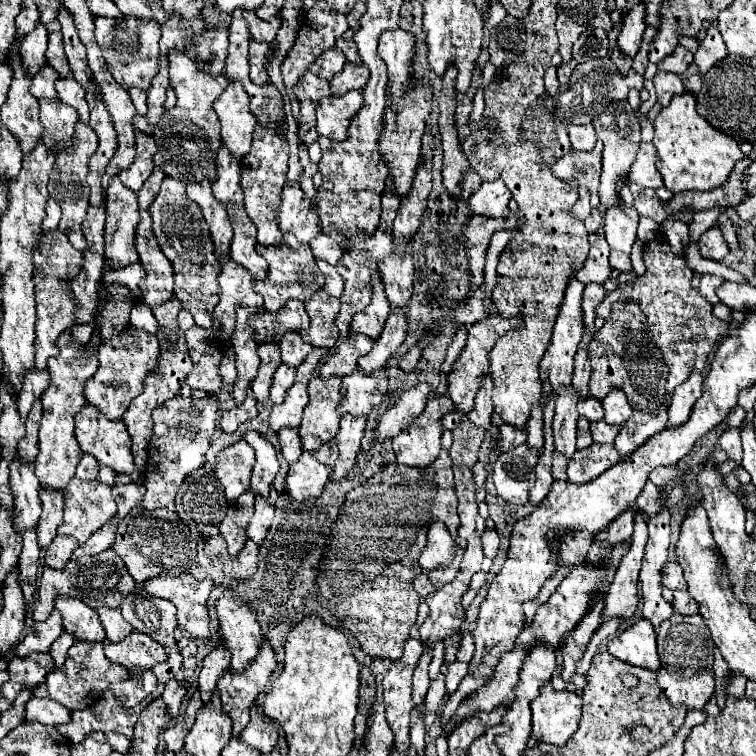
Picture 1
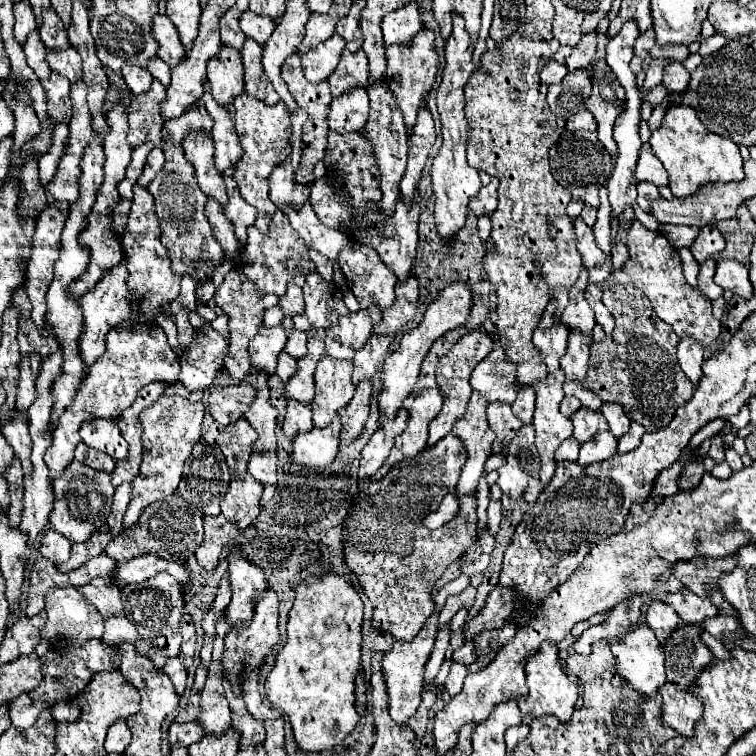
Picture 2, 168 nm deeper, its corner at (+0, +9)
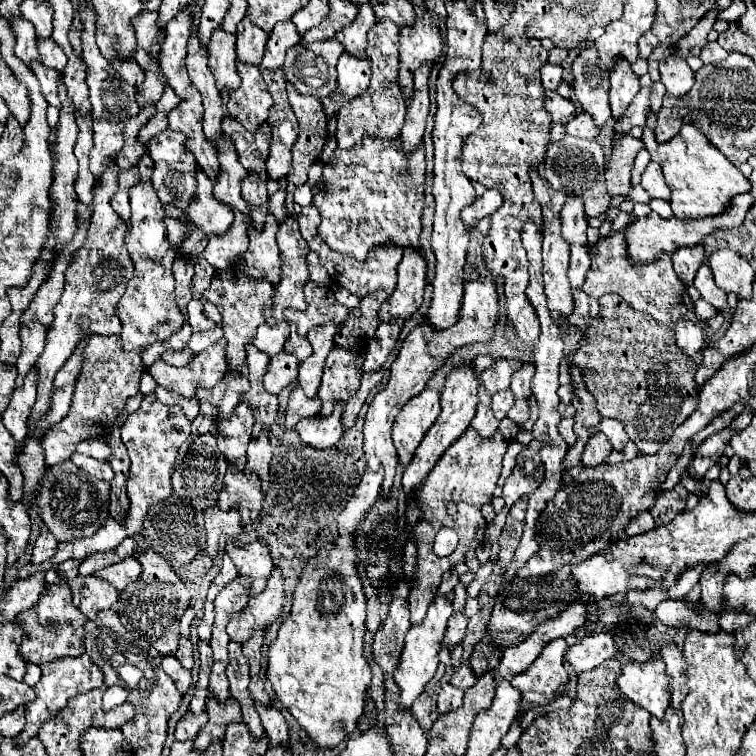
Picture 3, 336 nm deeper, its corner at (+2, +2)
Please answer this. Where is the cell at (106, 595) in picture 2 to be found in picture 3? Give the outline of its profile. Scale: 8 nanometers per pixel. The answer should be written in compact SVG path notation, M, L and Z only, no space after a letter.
M77 576L69 582L69 586L75 606L83 610L89 620L95 620L101 610L111 608L119 600L117 590L95 576Z

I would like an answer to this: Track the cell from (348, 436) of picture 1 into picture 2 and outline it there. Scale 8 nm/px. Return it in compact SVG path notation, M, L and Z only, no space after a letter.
M365 379L357 385L355 397L349 401L347 407L341 409L343 429L341 429L341 445L349 445L365 427L369 417L369 399L371 399L371 383Z

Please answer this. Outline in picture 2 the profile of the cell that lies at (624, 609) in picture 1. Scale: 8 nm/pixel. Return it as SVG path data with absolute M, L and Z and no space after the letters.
M633 597L633 599L627 599L625 603L619 603L617 607L611 609L609 617L601 623L601 625L595 625L595 627L589 627L575 643L573 643L573 649L575 653L581 653L581 655L589 655L591 653L591 645L601 641L601 639L615 639L615 637L621 637L633 623L639 621L641 617L641 597Z

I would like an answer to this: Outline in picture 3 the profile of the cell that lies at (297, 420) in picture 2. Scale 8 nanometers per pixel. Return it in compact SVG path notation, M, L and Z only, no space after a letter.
M295 388L289 396L289 406L287 406L287 418L285 418L285 428L293 430L295 424L303 418L315 418L319 414L319 398L307 398L303 390Z

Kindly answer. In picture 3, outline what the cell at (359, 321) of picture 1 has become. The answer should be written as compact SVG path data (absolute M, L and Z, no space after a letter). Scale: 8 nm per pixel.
M307 206L307 208L301 208L301 212L297 214L297 222L299 222L299 228L301 228L301 234L303 238L307 240L311 252L315 252L321 260L321 264L327 268L329 276L333 282L337 282L339 286L347 288L351 294L359 296L359 298L365 298L367 294L375 292L375 290L387 290L389 294L395 290L397 286L397 264L403 256L403 248L399 246L377 246L375 250L371 250L371 254L363 260L363 262L357 262L351 254L341 254L341 252L335 252L331 250L319 236L317 236L317 226L319 226L319 212L313 210L313 206Z

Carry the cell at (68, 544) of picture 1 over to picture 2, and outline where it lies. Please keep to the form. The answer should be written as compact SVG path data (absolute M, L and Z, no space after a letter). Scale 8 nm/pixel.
M49 529L49 531L43 533L39 551L41 551L41 555L43 555L45 559L49 559L51 563L59 565L59 563L65 563L65 561L69 559L71 543L69 543L69 539L65 539L61 533Z

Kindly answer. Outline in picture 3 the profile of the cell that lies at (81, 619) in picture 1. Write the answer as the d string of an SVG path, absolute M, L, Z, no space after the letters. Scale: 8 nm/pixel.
M65 582L47 586L47 588L49 590L45 594L41 594L37 606L33 606L17 616L17 622L21 626L25 626L21 654L23 654L25 662L31 662L31 664L45 664L55 658L81 656L85 652L83 644L85 644L87 616L71 602L71 590Z

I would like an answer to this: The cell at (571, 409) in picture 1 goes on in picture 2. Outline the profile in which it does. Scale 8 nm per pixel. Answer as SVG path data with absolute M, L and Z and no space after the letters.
M571 329L567 353L561 357L561 369L565 373L565 381L583 381L585 379L589 345L591 345L591 339L585 333Z

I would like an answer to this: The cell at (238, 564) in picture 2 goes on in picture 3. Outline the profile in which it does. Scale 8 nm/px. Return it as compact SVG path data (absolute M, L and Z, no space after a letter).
M253 542L253 544L241 546L241 548L227 544L227 554L235 562L239 576L251 580L247 594L253 596L253 594L257 594L257 590L263 590L263 586L267 584L267 578L271 576L271 570L273 570L267 544Z

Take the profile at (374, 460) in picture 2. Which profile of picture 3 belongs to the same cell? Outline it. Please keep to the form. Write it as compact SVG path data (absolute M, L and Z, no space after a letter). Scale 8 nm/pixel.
M363 472L351 500L337 518L337 546L321 548L319 554L307 562L293 592L291 614L281 624L269 648L267 682L273 686L279 702L285 704L319 748L335 748L357 728L357 718L365 706L365 690L371 684L371 668L363 658L367 600L355 572L353 538L359 534L361 518L379 496L381 482L383 474Z

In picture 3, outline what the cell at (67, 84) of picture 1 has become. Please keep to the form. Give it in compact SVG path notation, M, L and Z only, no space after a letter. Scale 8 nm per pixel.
M39 40L39 54L41 54L43 66L47 68L55 68L61 72L67 66L65 52L53 40Z

